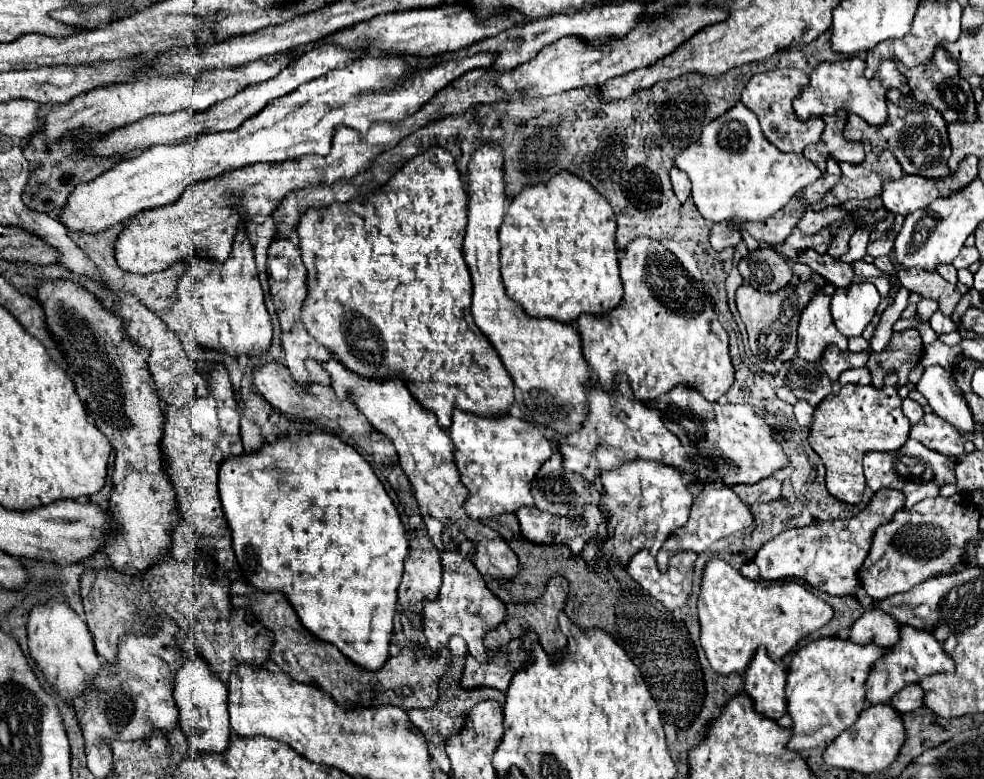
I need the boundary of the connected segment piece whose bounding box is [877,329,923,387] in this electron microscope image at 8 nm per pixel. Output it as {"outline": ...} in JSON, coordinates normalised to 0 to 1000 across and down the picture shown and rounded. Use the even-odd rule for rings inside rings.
{"outline":[[[920,422],[916,427],[908,427],[903,443],[891,458],[897,463],[897,469],[905,469],[905,476],[914,484],[914,497],[918,497],[922,494],[924,476],[936,463],[936,448],[938,438],[934,425]]]}

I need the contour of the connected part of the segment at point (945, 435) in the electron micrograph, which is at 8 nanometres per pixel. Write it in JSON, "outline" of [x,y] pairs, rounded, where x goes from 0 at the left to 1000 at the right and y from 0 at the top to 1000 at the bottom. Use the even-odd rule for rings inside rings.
{"outline":[[[940,530],[938,538],[926,548],[926,564],[936,566],[940,574],[956,584],[977,587],[981,582],[979,561],[950,530]]]}

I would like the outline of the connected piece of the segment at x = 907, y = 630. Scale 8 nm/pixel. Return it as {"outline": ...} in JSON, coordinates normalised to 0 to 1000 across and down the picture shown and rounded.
{"outline":[[[926,802],[914,805],[914,823],[912,828],[903,831],[901,838],[887,854],[883,872],[881,872],[881,900],[885,902],[901,902],[912,887],[916,887],[920,879],[934,877],[936,869],[968,861],[968,846],[960,838],[956,825],[950,823],[946,813],[940,813],[938,807],[926,807]]]}

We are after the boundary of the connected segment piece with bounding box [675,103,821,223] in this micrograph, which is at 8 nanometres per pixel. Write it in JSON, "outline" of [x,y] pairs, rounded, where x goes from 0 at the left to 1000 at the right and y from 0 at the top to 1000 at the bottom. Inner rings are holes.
{"outline":[[[749,132],[741,145],[735,145],[716,166],[708,184],[700,186],[686,202],[688,217],[698,222],[704,237],[704,258],[710,273],[723,284],[733,286],[745,279],[757,284],[775,284],[798,266],[802,255],[826,235],[834,220],[812,196],[796,196],[784,186],[769,150]]]}

